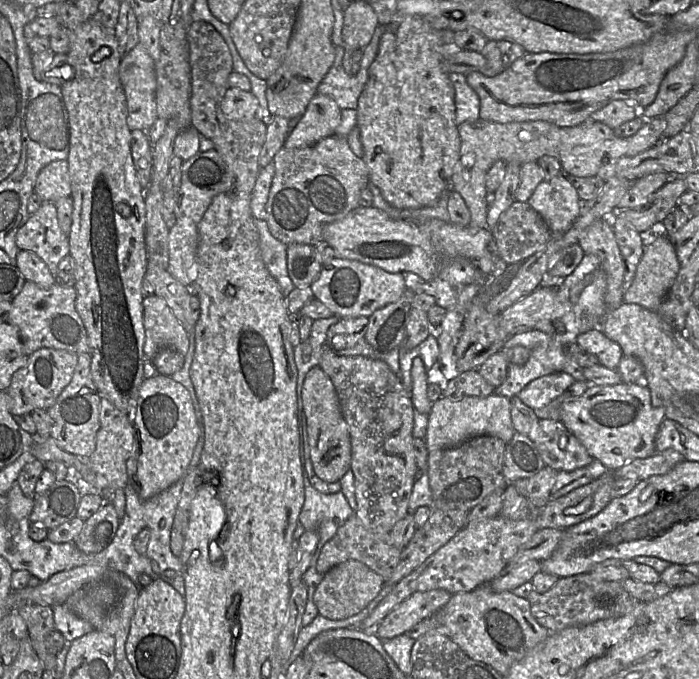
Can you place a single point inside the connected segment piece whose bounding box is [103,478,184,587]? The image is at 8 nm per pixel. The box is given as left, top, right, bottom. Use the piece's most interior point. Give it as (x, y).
(157, 513)

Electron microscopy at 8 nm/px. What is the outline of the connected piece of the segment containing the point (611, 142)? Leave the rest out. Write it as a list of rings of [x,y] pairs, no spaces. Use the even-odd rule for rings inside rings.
[[[662,116],[646,119],[642,127],[633,136],[621,138],[615,135],[613,129],[596,121],[581,123],[572,127],[560,127],[546,121],[497,123],[478,119],[474,122],[464,122],[458,126],[461,138],[460,159],[453,171],[451,188],[459,192],[470,210],[471,223],[469,226],[487,228],[490,197],[486,188],[486,174],[496,161],[501,160],[506,164],[517,163],[523,165],[527,162],[537,162],[542,156],[549,155],[559,161],[562,172],[567,176],[596,176],[601,169],[614,165],[620,158],[635,156],[656,146],[662,140],[665,127],[666,121]]]

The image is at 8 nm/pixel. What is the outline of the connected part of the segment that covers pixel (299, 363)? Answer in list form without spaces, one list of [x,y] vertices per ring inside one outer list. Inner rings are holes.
[[[332,315],[313,320],[309,338],[294,347],[294,361],[297,368],[297,408],[300,413],[304,414],[301,390],[306,374],[311,368],[319,365],[322,349],[327,344],[327,331],[339,319],[336,315]]]

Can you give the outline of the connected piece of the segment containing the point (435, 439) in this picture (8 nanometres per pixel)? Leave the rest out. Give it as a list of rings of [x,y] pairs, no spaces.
[[[496,394],[487,397],[466,396],[462,398],[442,396],[432,403],[428,415],[426,447],[428,451],[454,447],[472,437],[483,435],[497,437],[506,444],[516,432],[511,420],[510,408],[510,399]]]

